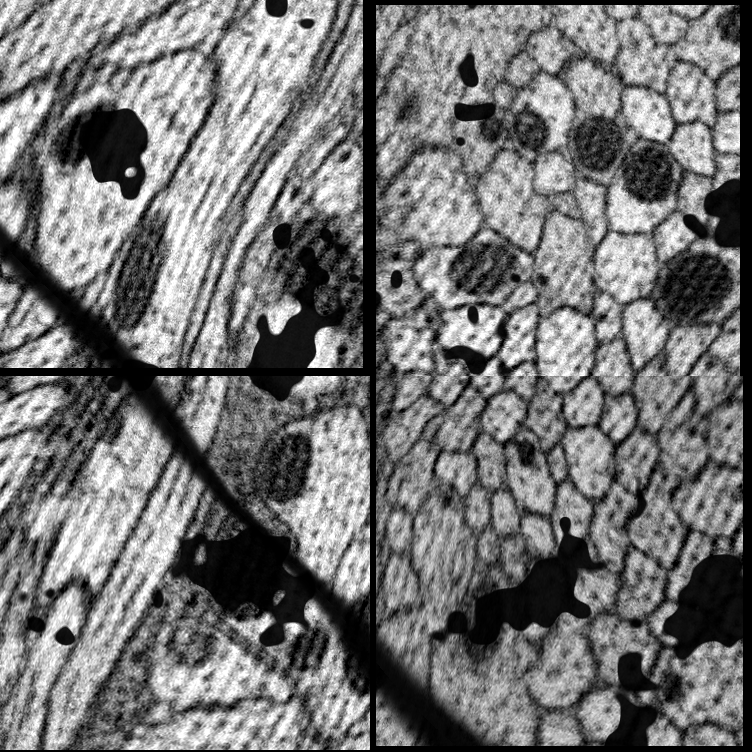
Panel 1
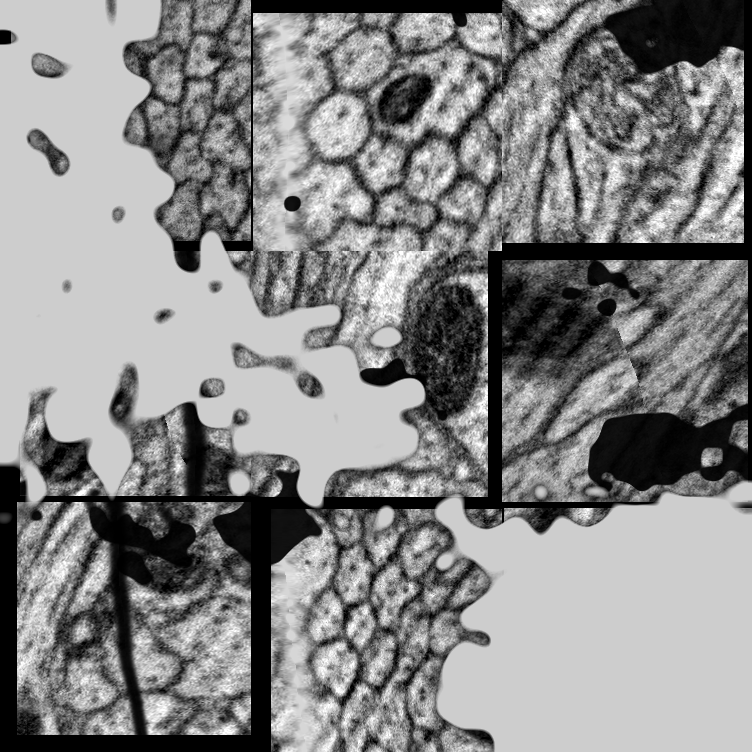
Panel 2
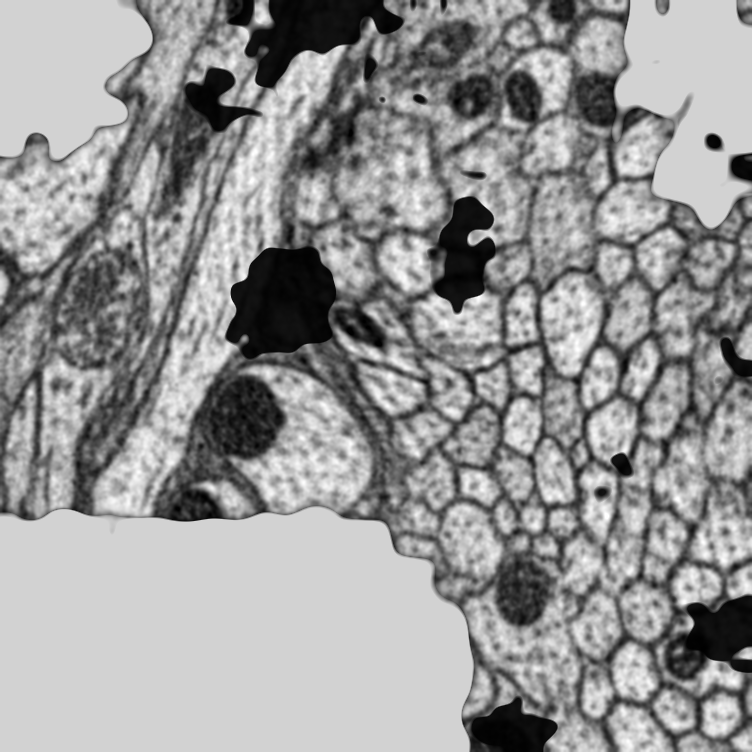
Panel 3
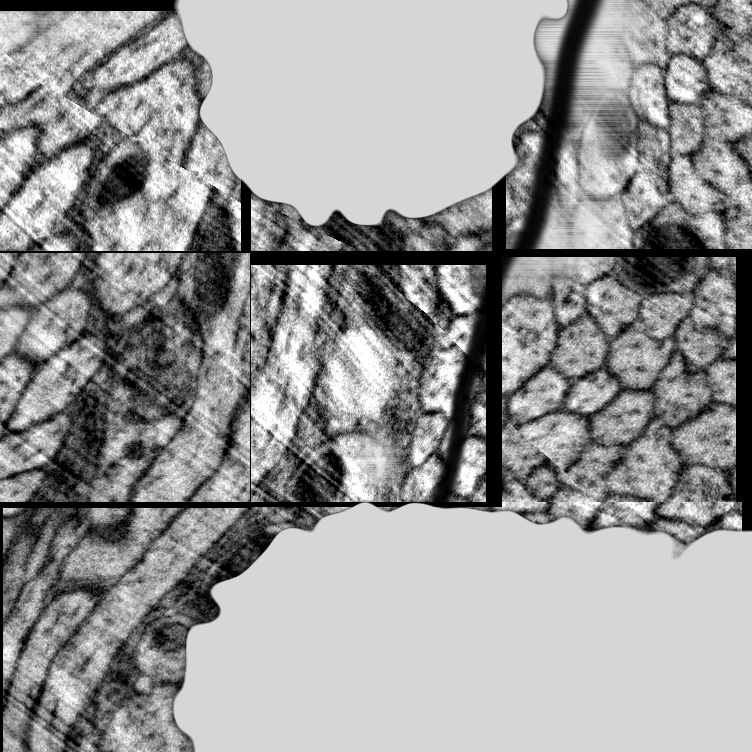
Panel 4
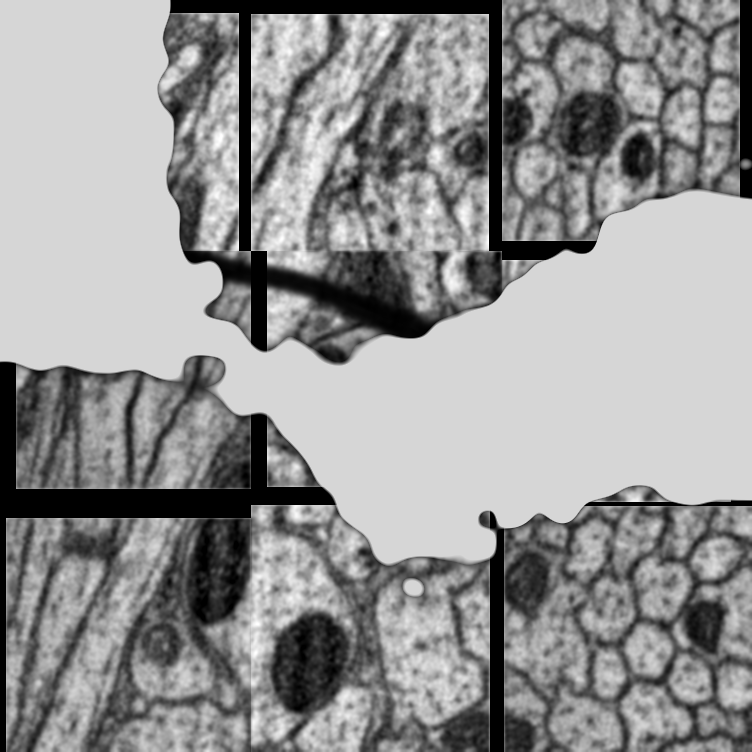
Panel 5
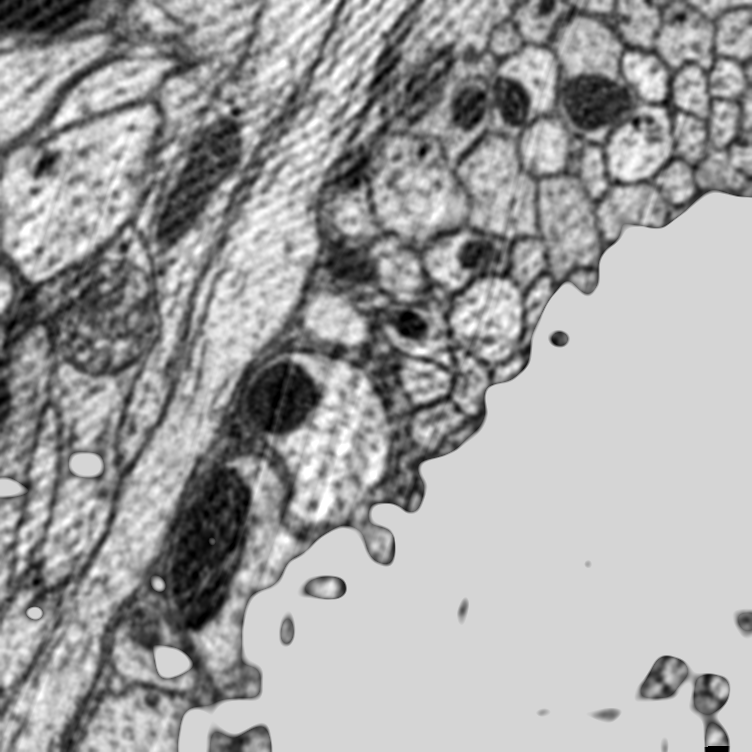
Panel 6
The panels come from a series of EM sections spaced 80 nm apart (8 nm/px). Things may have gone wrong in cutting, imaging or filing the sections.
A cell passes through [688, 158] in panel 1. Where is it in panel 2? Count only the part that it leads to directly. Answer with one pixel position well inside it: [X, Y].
[165, 68]

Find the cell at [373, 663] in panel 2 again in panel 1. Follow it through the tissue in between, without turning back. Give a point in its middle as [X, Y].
[634, 463]

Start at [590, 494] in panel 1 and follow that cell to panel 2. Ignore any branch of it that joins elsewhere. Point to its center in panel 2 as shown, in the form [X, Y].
[337, 667]

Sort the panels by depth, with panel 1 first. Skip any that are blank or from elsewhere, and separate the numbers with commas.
1, 4, 5, 6, 3, 2

